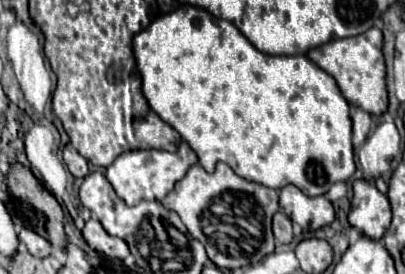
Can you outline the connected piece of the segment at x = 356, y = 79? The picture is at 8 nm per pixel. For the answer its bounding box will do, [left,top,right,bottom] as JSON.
[307,27,387,113]

